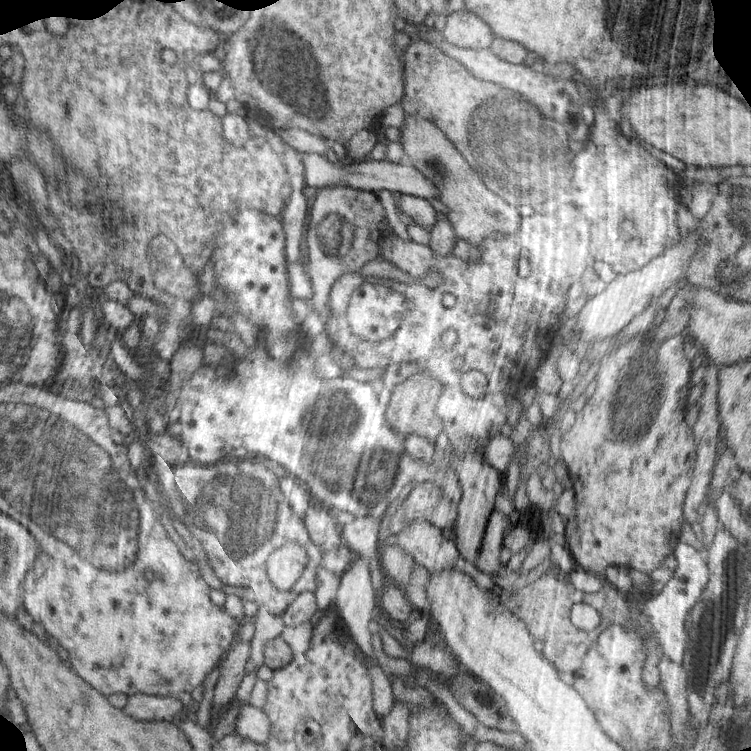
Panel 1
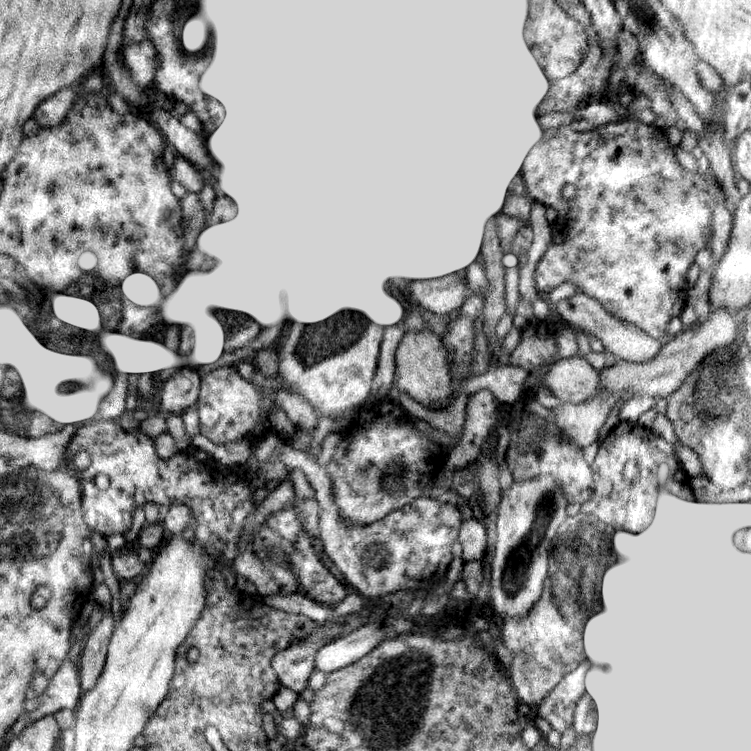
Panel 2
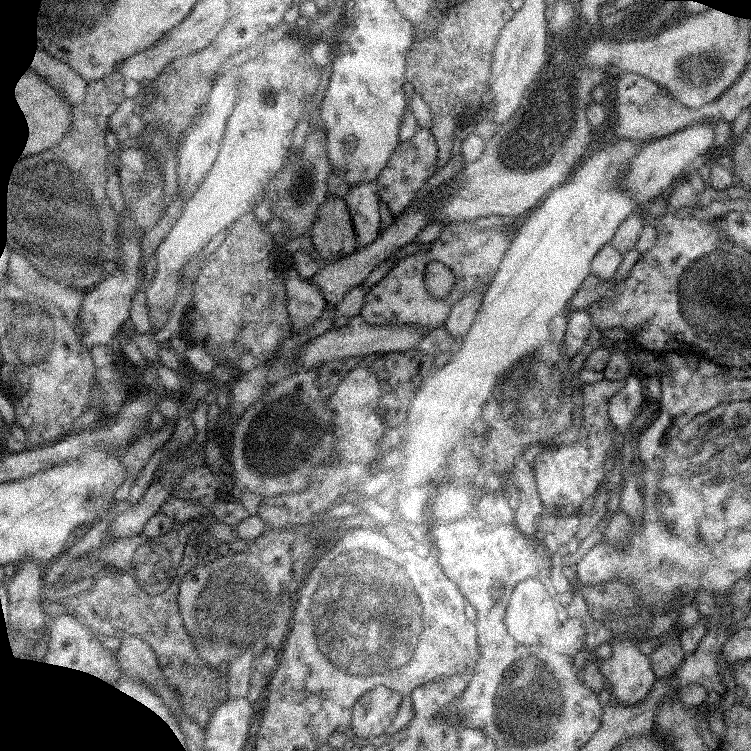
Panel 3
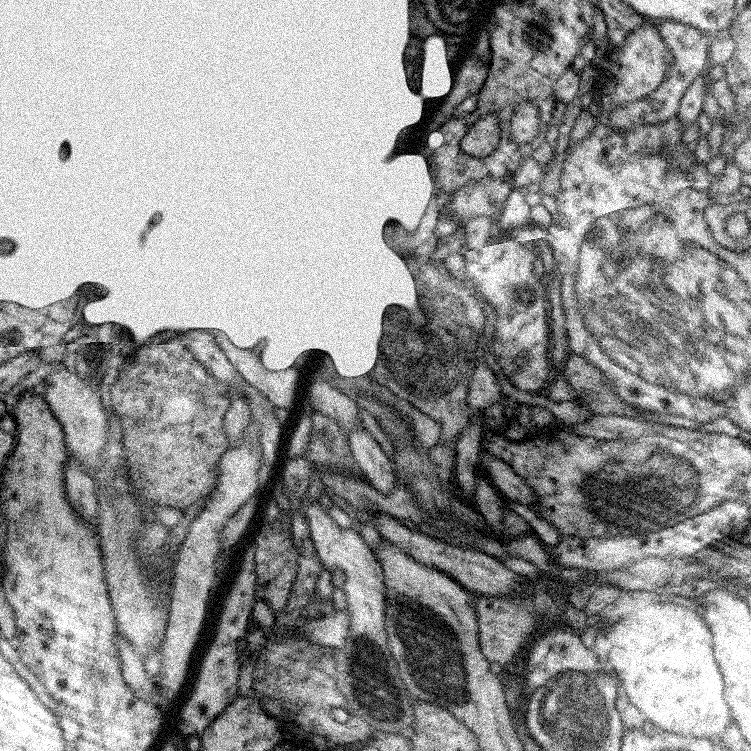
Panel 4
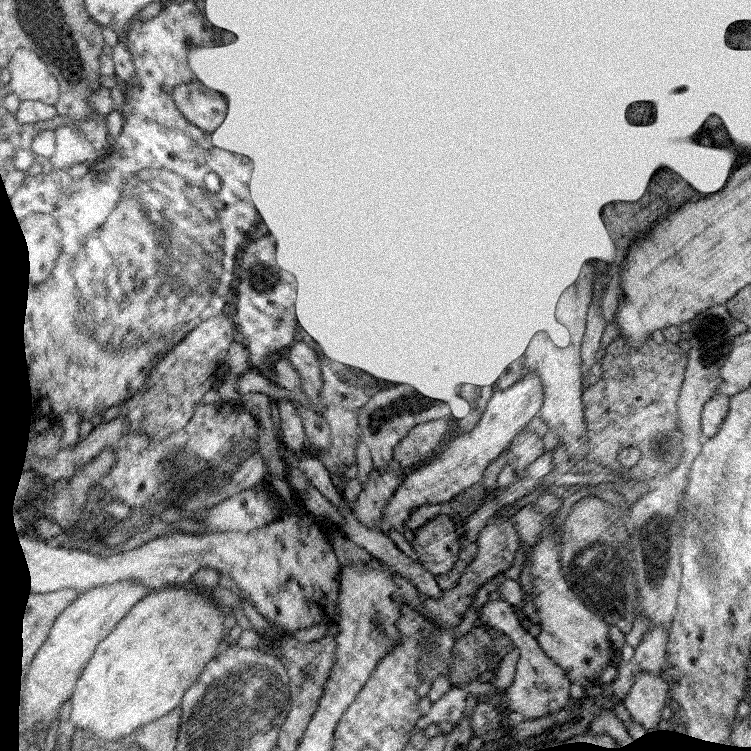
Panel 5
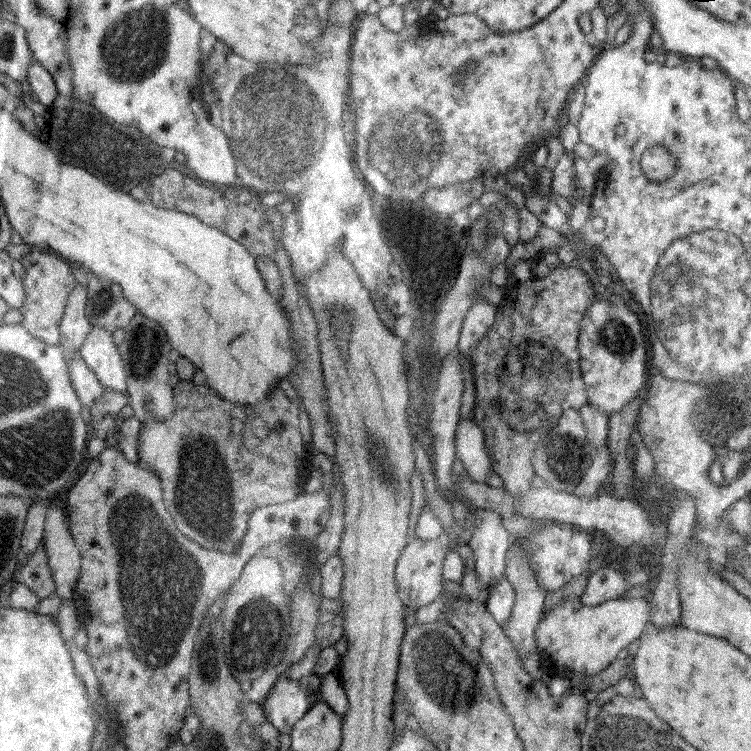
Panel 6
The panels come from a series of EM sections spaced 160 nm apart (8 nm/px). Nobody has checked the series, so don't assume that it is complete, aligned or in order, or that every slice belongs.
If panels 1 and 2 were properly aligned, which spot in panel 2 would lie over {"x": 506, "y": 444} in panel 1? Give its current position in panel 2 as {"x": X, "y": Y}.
{"x": 477, "y": 285}

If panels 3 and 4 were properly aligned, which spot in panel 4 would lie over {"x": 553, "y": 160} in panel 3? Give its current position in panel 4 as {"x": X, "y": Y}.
{"x": 438, "y": 599}

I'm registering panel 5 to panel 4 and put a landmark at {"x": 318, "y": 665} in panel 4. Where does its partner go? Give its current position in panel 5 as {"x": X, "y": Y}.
{"x": 462, "y": 641}

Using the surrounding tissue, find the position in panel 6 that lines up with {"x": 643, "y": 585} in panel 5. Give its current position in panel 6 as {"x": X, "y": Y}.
{"x": 227, "y": 642}

